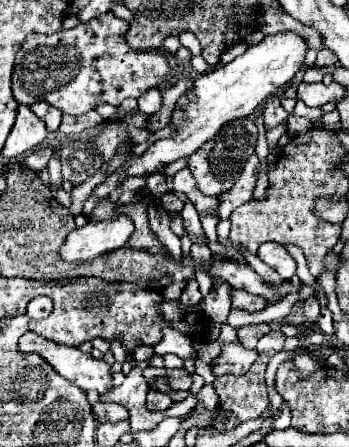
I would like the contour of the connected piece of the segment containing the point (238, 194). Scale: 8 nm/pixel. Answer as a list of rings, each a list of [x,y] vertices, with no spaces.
[[[254,152],[246,160],[242,175],[234,183],[234,187],[226,195],[220,195],[220,209],[218,209],[220,219],[228,219],[236,207],[240,207],[242,203],[248,203],[252,199],[254,185],[258,179],[258,171],[260,171],[260,160]]]

